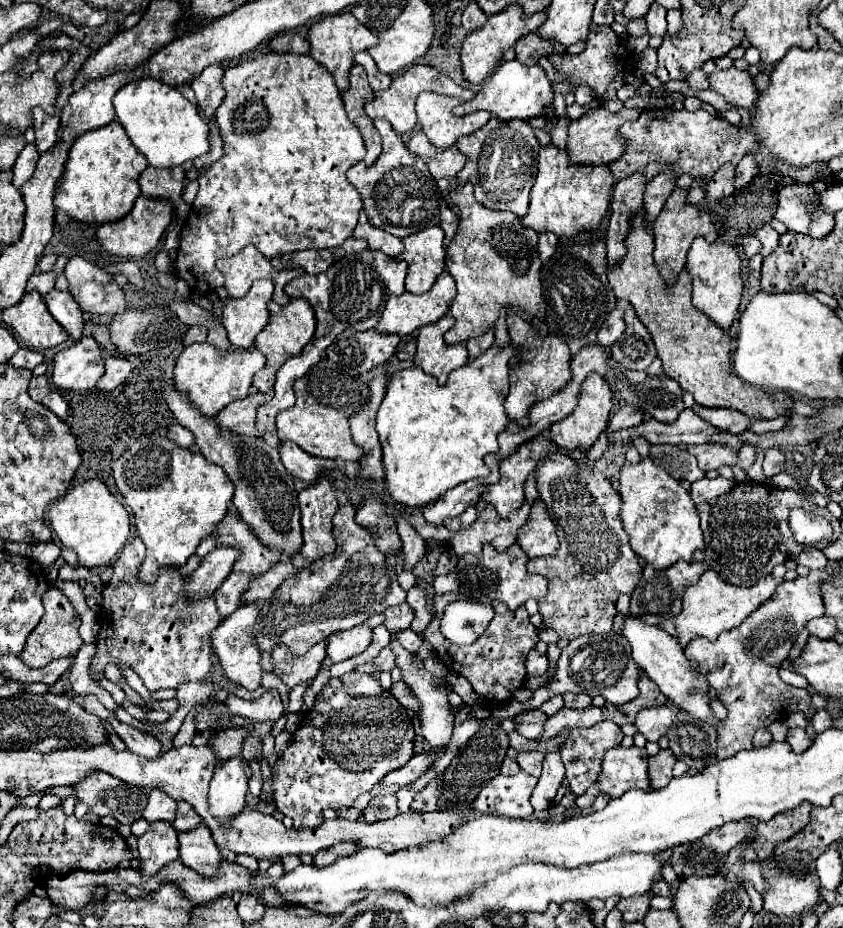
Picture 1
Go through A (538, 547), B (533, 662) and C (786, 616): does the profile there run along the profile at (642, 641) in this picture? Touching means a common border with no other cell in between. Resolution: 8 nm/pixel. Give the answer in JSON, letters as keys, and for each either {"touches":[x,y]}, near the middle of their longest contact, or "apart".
{"A":"apart","B":"apart","C":{"touches":[697,666]}}

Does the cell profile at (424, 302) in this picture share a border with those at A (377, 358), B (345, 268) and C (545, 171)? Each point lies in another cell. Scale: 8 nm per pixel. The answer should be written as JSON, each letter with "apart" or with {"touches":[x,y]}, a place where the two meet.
{"A":{"touches":[388,333]},"B":{"touches":[385,306]},"C":"apart"}

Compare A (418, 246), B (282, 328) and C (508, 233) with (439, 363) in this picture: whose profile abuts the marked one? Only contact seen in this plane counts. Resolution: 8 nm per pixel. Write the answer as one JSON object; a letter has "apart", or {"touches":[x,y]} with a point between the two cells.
{"A":"apart","B":"apart","C":{"touches":[451,343]}}

